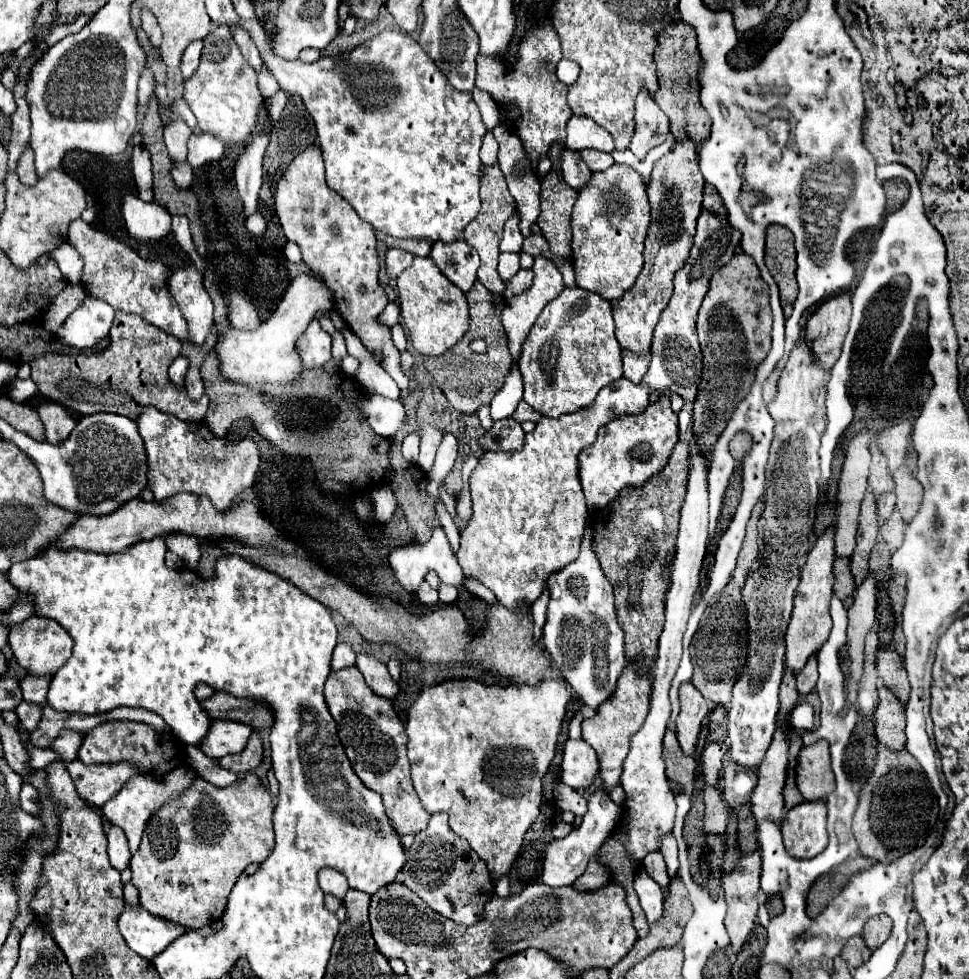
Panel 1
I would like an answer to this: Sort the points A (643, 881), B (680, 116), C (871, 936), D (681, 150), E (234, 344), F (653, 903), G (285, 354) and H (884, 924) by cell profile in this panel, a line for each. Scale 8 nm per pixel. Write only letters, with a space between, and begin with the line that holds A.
A F
B
C H
D
E G

